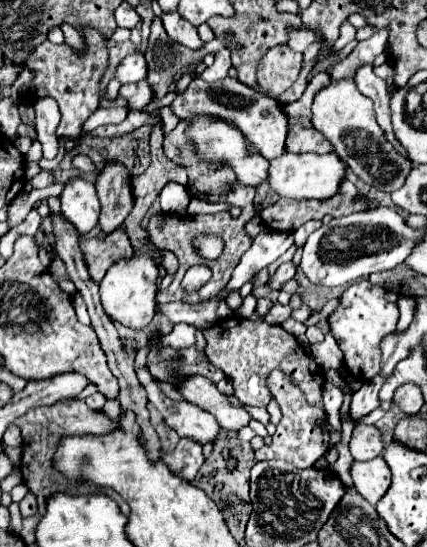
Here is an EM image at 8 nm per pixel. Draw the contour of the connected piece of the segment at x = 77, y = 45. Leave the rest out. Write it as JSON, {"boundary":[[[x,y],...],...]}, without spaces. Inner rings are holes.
{"boundary":[[[64,24],[64,26],[62,26],[62,32],[64,32],[64,36],[66,36],[66,44],[68,44],[76,54],[82,54],[82,50],[86,50],[86,38],[82,38],[80,32],[78,32],[74,26]]]}

